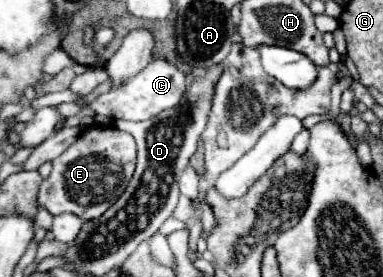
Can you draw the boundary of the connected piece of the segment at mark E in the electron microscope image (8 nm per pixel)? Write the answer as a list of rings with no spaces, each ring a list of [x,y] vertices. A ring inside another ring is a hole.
[[[92,125],[86,127],[80,137],[52,161],[52,173],[40,185],[38,201],[52,215],[74,213],[84,221],[100,217],[126,189],[134,175],[136,143],[134,137],[118,127]]]

